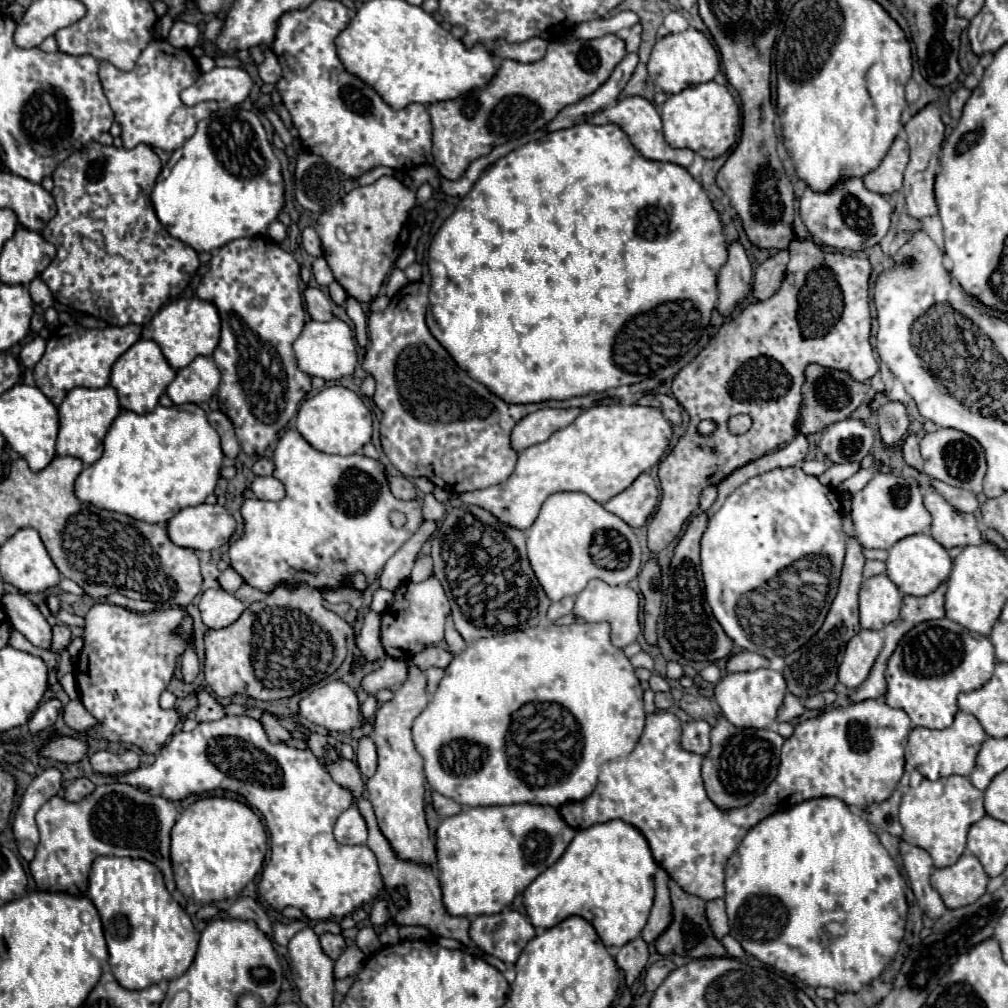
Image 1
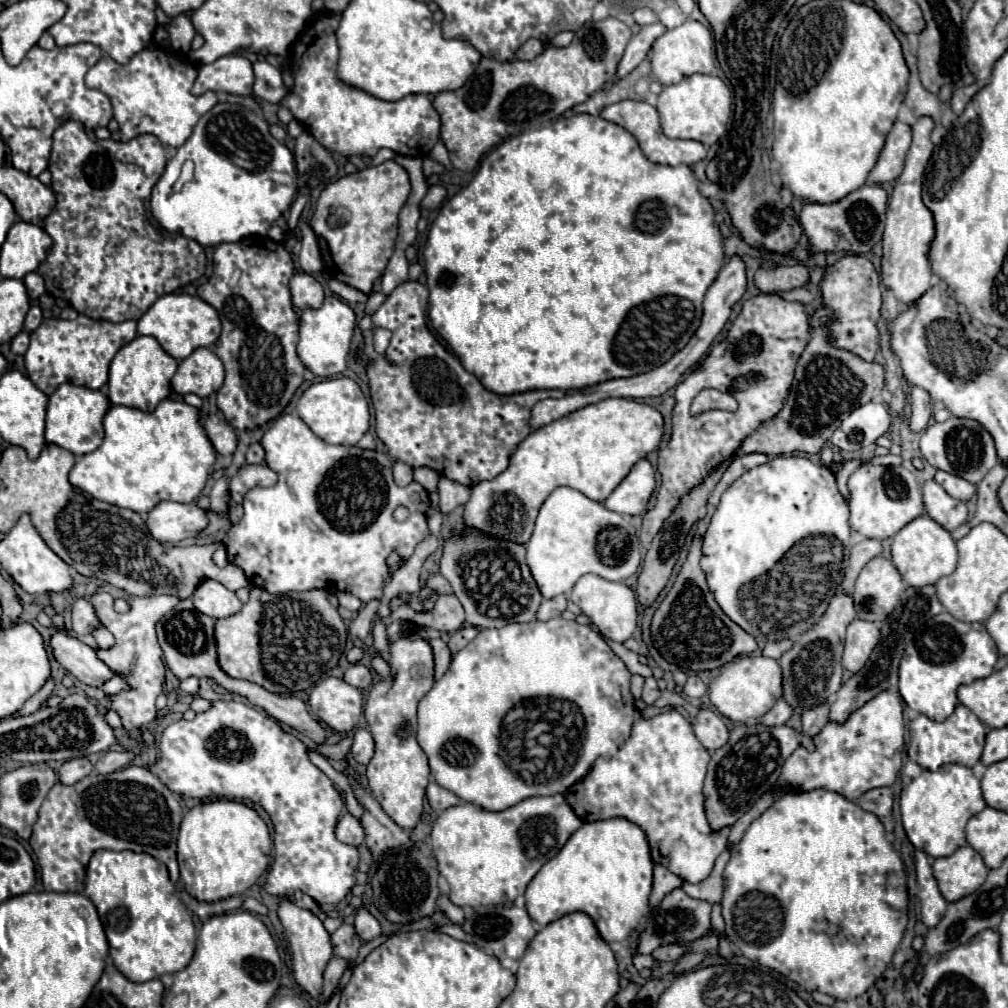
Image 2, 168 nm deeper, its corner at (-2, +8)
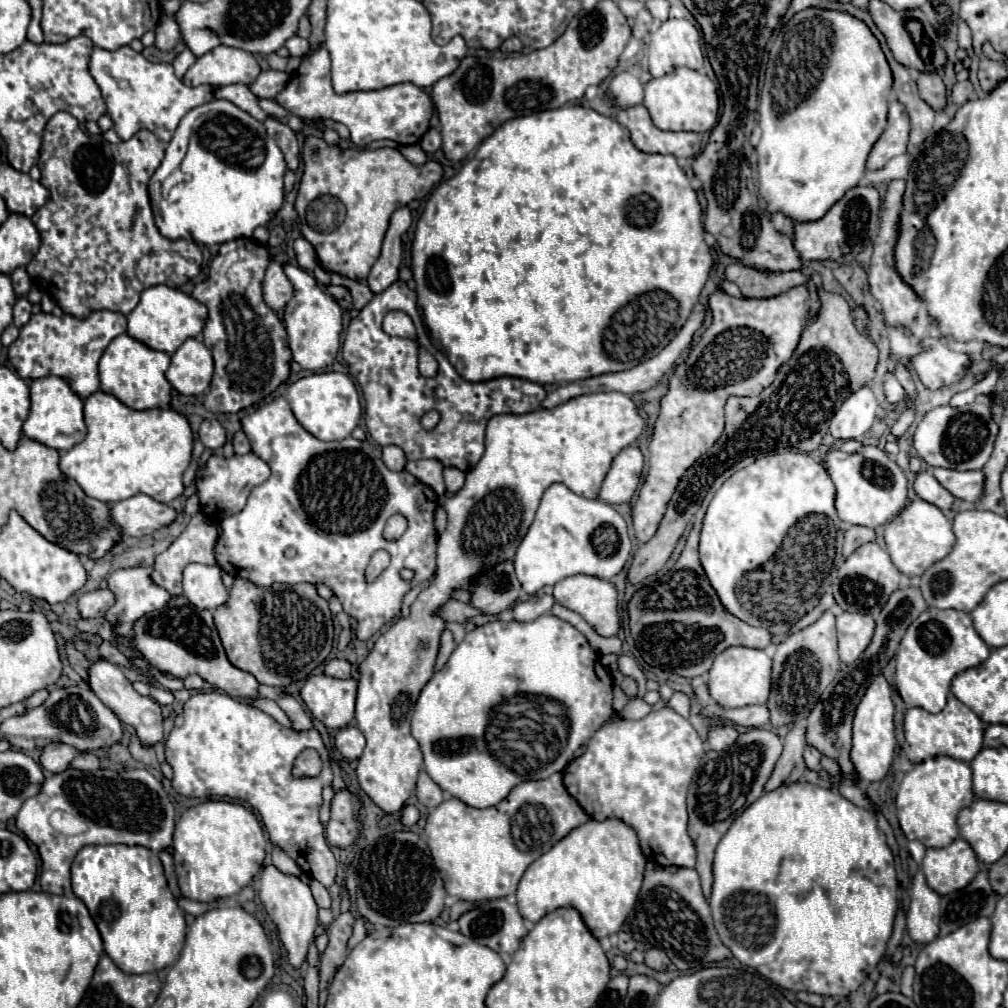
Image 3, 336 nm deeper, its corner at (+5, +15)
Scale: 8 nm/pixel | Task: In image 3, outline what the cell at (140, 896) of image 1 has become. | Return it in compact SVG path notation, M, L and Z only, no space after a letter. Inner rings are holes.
M84 846L72 864L72 890L84 900L104 940L106 954L126 974L146 974L172 966L184 946L184 910L172 896L162 862L144 846Z

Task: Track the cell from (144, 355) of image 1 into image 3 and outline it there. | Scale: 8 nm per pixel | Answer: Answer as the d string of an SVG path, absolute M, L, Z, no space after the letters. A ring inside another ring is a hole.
M120 334L110 342L100 358L100 390L106 394L116 396L122 404L134 410L148 410L148 408L168 408L170 404L170 382L166 380L166 368L170 364L170 354L152 350L144 342Z

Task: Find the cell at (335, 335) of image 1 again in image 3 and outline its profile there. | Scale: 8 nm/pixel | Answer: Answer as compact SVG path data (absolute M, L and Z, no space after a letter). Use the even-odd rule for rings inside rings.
M284 266L288 278L294 284L294 298L286 304L284 324L288 332L288 344L292 350L294 362L298 362L306 370L324 370L334 364L336 354L340 350L340 334L342 334L342 308L338 302L326 292L316 286L314 276L304 272L298 266Z

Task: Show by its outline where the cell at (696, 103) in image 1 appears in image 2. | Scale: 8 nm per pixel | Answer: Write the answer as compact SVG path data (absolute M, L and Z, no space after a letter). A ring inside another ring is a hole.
M689 75L677 85L663 87L657 101L663 133L671 139L695 139L703 145L713 145L727 131L731 117L731 93L727 85L715 75Z

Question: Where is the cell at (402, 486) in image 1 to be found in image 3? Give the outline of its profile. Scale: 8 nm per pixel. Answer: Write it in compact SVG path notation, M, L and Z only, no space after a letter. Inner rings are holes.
M386 446L386 448L382 448L382 460L394 472L404 470L404 466L406 466L406 456L404 456L404 452L398 446Z

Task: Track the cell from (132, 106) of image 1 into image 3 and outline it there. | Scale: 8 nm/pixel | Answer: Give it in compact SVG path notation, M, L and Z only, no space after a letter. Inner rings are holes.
M122 46L114 52L94 48L88 70L102 90L108 106L108 116L112 118L114 130L122 140L128 140L138 130L146 128L160 140L168 142L186 112L214 100L214 88L186 88L182 80L176 78L172 64L150 62L130 46Z

